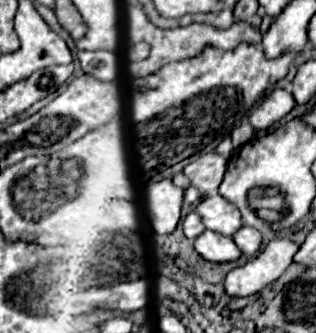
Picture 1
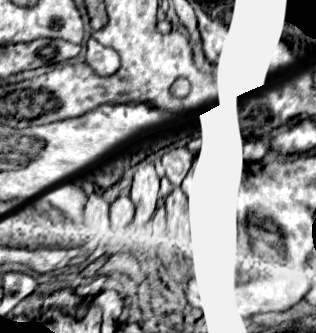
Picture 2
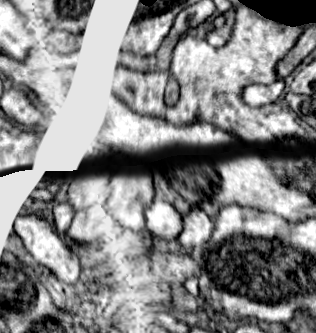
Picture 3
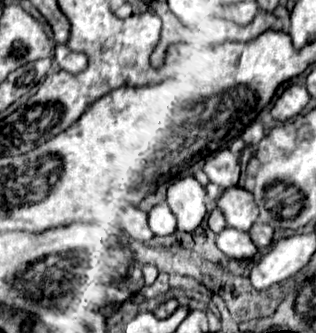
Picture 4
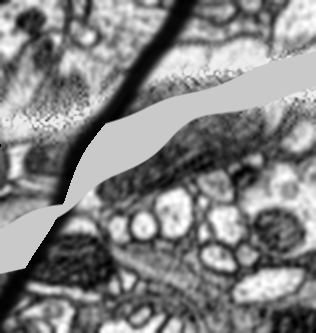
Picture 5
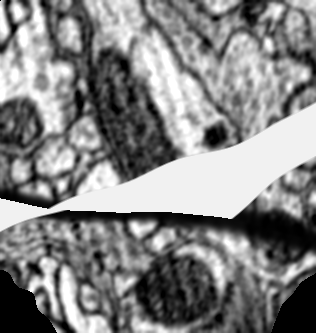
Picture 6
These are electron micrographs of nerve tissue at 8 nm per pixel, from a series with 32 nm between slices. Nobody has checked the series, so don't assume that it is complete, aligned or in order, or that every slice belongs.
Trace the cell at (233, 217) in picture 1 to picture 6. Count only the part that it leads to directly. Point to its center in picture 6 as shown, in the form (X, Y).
(53, 156)

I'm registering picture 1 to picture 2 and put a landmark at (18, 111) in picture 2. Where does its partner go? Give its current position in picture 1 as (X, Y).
(45, 136)

